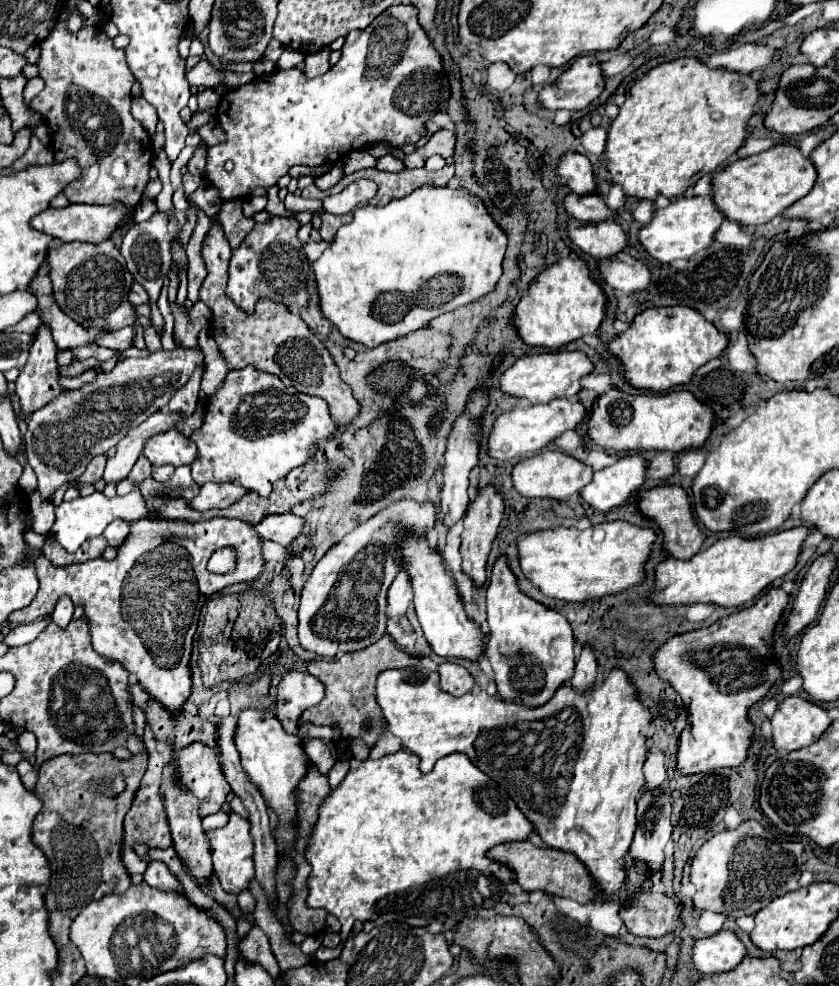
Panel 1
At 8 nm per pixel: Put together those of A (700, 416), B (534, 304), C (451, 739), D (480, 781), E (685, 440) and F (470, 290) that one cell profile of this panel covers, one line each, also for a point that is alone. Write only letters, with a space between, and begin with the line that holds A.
A E
B
C
D
F

